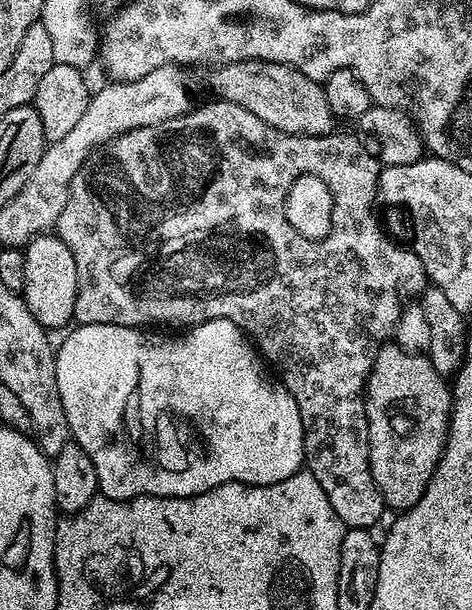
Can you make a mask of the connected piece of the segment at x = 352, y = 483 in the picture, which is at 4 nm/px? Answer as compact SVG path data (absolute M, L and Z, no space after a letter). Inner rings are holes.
M212 100L206 106L194 105L183 116L175 116L171 120L163 120L159 124L151 124L143 128L135 128L131 132L121 134L118 138L110 140L106 146L98 146L97 149L89 153L89 158L79 168L79 172L75 172L75 180L71 180L71 188L67 196L67 204L63 208L63 212L59 215L55 227L57 237L63 240L63 244L67 244L67 248L71 248L71 256L75 256L75 272L77 273L77 295L75 296L75 308L73 309L74 319L82 326L90 326L91 324L111 324L112 326L136 326L138 328L161 328L157 326L177 326L173 328L192 328L210 322L216 318L223 320L231 320L231 324L235 324L243 333L255 343L256 349L259 351L260 357L264 359L270 367L271 365L277 369L276 377L279 379L280 385L285 387L287 392L291 392L291 396L295 400L295 404L299 404L299 416L303 420L303 444L305 445L305 460L304 465L309 473L315 476L315 480L319 480L319 488L323 488L323 492L327 492L327 500L331 500L331 508L335 508L335 516L339 516L339 520L346 528L353 527L355 529L369 530L373 528L377 521L381 518L381 513L386 513L387 507L383 496L379 492L379 488L375 484L375 480L371 476L371 464L369 463L369 425L367 424L367 416L365 415L365 382L369 378L369 373L373 367L373 361L377 355L376 349L370 348L369 342L376 343L378 340L385 338L394 333L397 329L397 322L401 319L401 311L403 309L403 301L401 302L401 294L397 291L397 285L403 282L403 271L401 269L402 251L397 250L398 243L391 240L389 234L383 229L382 223L379 221L378 215L373 215L373 201L378 201L377 193L377 175L379 173L379 162L372 154L369 155L369 150L351 134L340 134L334 132L331 134L320 134L319 136L307 136L306 134L282 134L273 133L267 124L263 124L263 120L259 120L259 116L255 116L255 112L247 112L245 106L240 106L234 102L223 102L220 100ZM301 174L310 174L317 176L323 180L325 190L328 190L333 197L333 207L331 208L331 221L326 224L323 236L310 238L311 244L321 244L325 242L321 248L317 248L317 252L321 252L321 260L317 262L317 270L305 270L311 262L299 262L299 274L295 274L295 258L291 256L291 252L287 252L287 216L285 215L285 198L288 195L288 190L292 186L292 182Z

